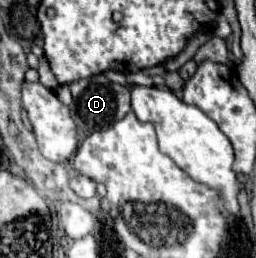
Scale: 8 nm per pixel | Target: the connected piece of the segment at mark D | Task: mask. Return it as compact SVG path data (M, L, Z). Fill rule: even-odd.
M95 74L77 82L69 84L71 94L73 94L73 102L69 106L71 118L75 120L77 128L83 132L95 132L95 130L103 130L109 128L111 124L115 124L117 120L121 120L129 110L131 110L131 102L129 102L129 88L121 86L121 84L113 84L109 82L103 74Z

